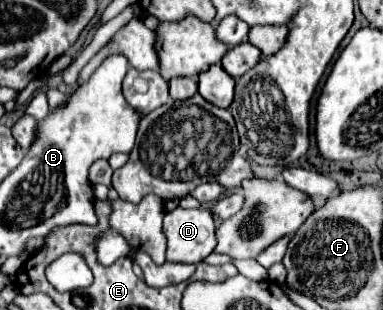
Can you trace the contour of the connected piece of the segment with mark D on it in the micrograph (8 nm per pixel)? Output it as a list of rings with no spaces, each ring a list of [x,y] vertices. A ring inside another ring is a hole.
[[[177,207],[165,213],[163,233],[167,237],[167,261],[201,263],[217,245],[215,230],[209,209]]]

